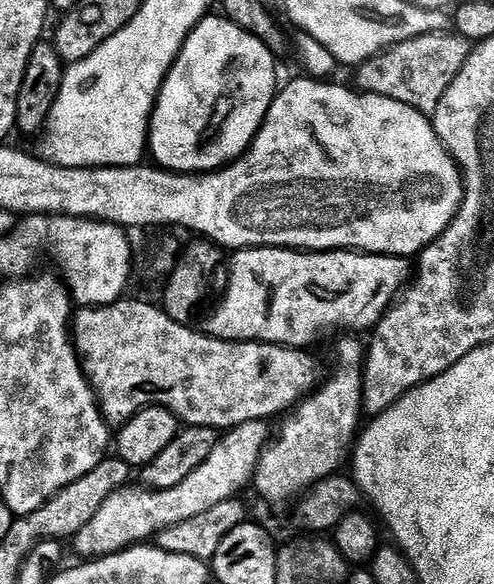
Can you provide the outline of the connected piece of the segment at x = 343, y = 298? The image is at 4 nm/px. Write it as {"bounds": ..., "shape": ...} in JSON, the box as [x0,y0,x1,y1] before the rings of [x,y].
{"bounds":[203,246,405,348],"shape":[[[254,246],[238,250],[229,266],[229,287],[217,311],[203,325],[204,333],[228,342],[272,342],[275,346],[301,348],[320,330],[336,326],[376,327],[381,315],[389,308],[394,296],[402,289],[405,258],[388,254],[362,254],[355,250],[322,250],[306,252],[279,246]]]}

